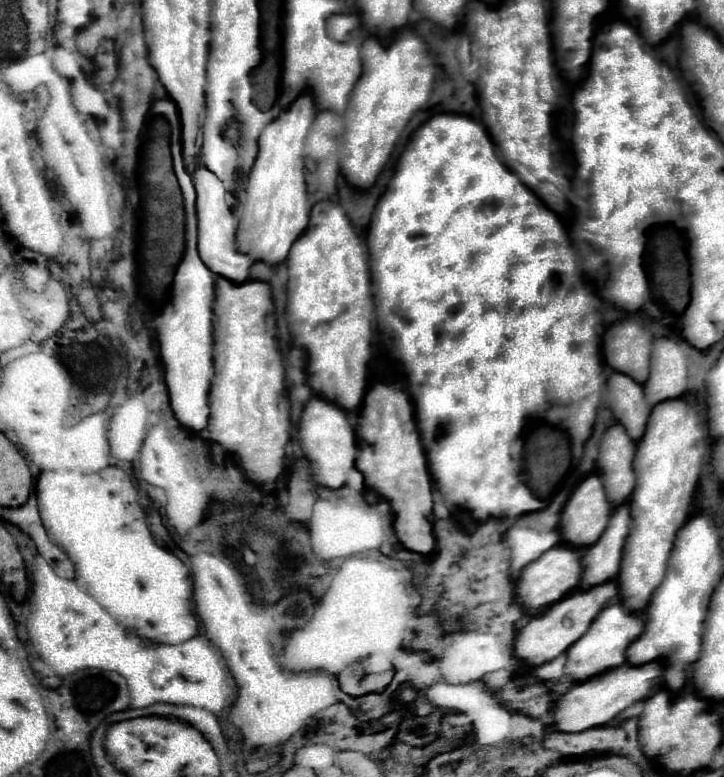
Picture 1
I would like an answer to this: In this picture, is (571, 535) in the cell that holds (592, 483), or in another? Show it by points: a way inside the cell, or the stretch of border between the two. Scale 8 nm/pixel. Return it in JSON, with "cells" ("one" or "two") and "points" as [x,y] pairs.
{"cells":"one","points":[[573,509]]}

